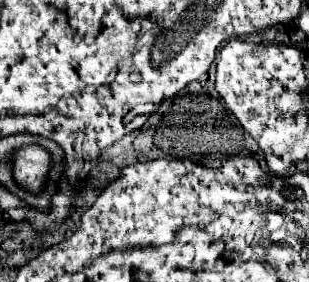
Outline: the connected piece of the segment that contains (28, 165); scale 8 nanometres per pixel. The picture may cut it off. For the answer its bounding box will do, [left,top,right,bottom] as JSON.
[16,146,50,194]

